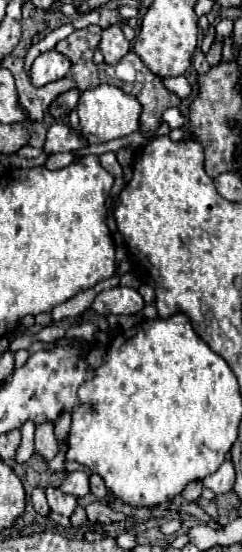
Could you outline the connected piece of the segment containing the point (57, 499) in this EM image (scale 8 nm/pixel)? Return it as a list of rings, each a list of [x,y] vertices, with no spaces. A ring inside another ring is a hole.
[[[46,489],[46,497],[48,497],[48,505],[54,513],[60,513],[60,515],[66,515],[70,517],[76,509],[76,497],[72,495],[64,495],[62,491],[58,489]]]

